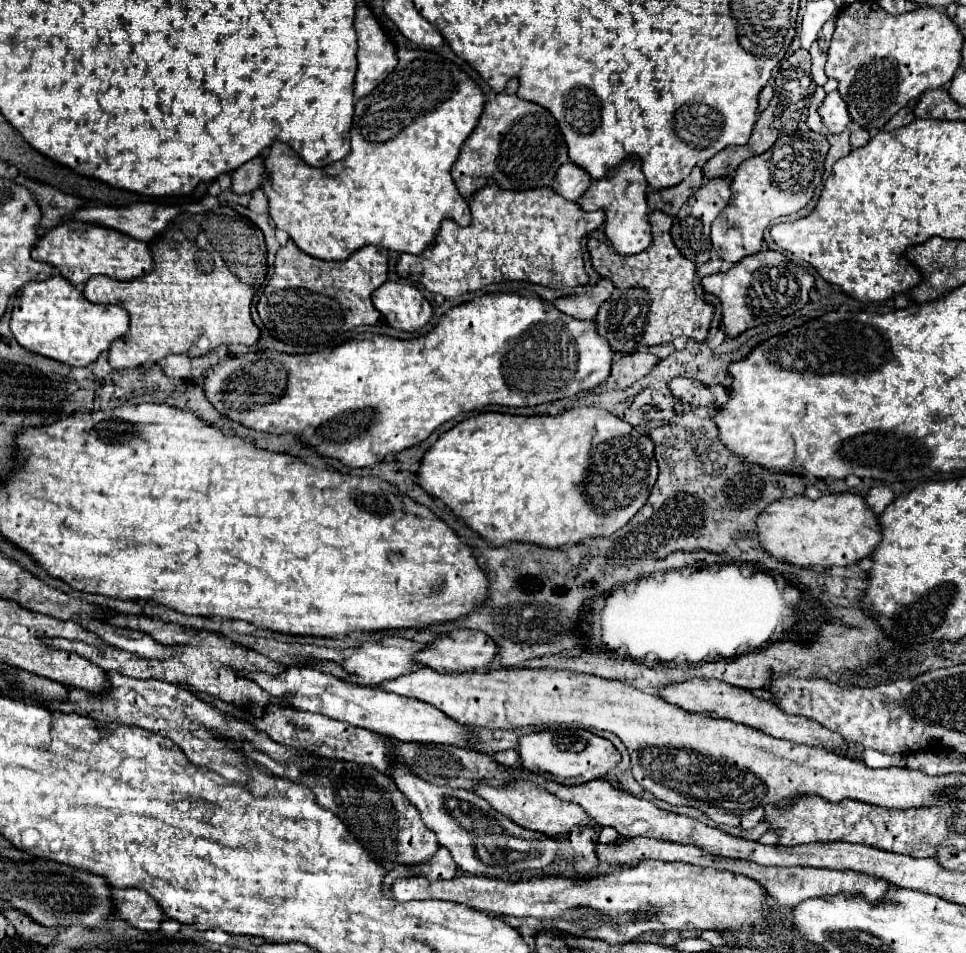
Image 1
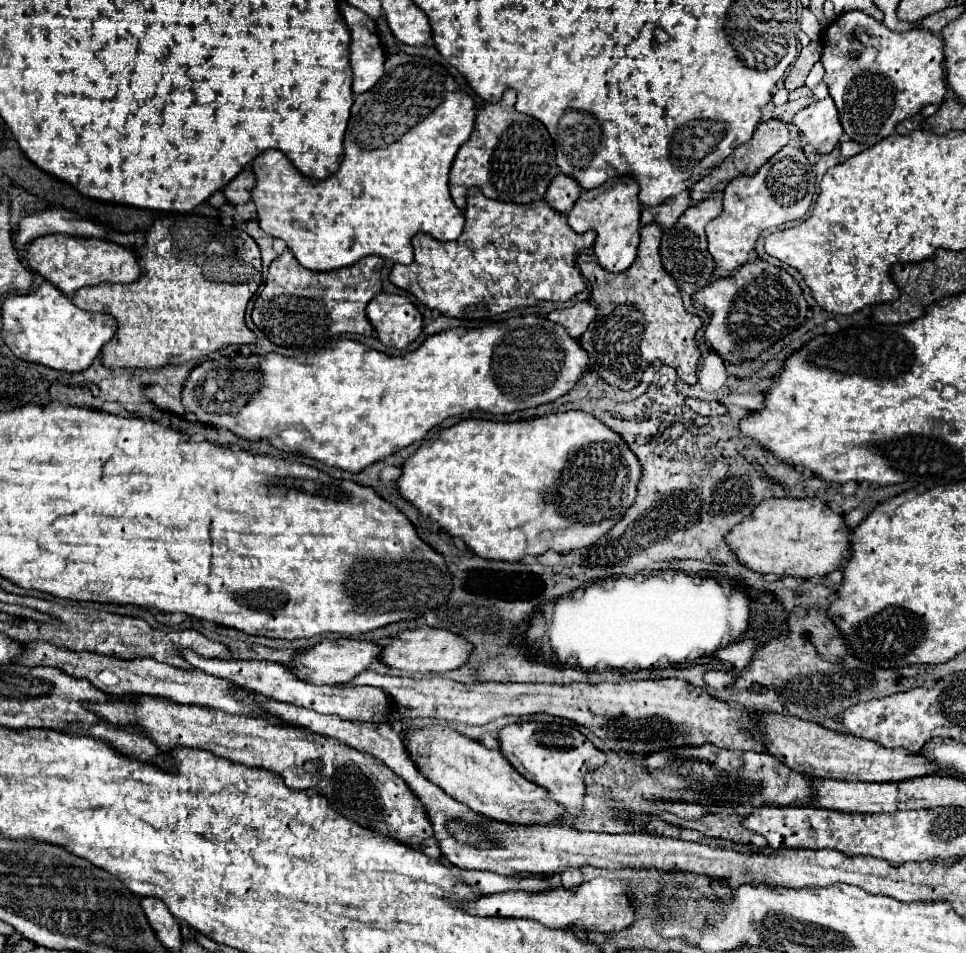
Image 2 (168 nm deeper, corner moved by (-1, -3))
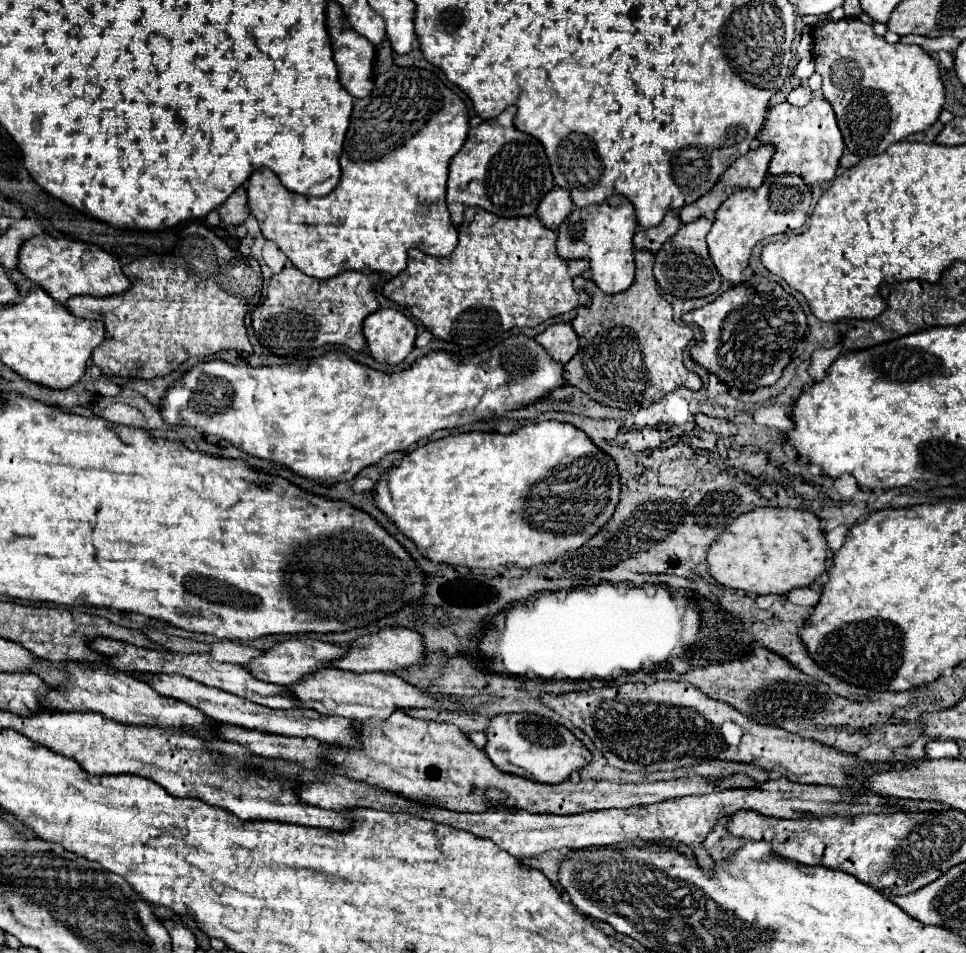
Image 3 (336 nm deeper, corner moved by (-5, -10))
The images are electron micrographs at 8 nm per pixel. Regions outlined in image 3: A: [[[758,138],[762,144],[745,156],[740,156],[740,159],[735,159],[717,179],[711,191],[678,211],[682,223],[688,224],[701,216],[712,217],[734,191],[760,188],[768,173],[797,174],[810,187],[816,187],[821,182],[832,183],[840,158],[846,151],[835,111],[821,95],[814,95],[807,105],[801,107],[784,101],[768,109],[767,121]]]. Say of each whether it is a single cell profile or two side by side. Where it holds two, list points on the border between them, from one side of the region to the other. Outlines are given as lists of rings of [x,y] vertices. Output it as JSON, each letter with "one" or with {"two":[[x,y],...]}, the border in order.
{"A":{"two":[[762,143],[770,142],[775,147],[768,164],[768,172]]}}

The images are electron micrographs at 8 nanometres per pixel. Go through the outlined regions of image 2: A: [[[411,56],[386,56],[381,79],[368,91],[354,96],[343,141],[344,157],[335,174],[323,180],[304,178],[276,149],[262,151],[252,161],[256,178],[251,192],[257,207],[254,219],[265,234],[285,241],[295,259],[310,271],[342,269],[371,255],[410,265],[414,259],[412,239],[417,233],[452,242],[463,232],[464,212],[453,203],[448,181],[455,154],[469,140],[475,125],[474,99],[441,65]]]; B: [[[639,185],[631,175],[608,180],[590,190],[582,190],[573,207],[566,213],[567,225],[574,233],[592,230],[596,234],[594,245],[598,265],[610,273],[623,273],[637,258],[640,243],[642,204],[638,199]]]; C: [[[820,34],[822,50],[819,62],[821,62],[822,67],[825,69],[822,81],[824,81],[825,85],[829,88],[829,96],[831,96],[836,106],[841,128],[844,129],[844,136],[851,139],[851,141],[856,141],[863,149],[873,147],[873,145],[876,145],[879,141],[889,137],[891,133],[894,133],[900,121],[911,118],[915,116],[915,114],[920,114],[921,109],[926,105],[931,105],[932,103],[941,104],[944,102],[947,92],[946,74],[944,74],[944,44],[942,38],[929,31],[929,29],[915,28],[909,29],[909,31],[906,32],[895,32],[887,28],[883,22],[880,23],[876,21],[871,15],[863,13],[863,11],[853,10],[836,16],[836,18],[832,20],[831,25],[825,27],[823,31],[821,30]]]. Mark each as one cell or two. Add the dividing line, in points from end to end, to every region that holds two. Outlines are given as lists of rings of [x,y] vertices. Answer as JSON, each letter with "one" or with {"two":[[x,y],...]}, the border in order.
{"A":"one","B":"one","C":"one"}

